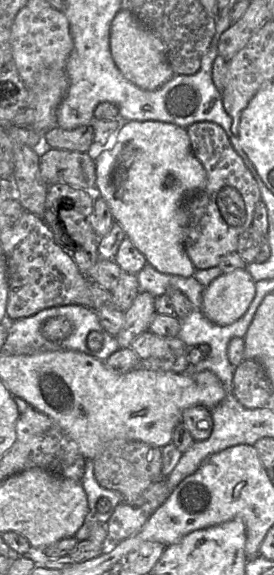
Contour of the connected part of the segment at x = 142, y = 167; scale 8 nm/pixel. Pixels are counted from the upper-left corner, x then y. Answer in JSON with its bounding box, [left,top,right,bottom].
[95,121,207,277]

